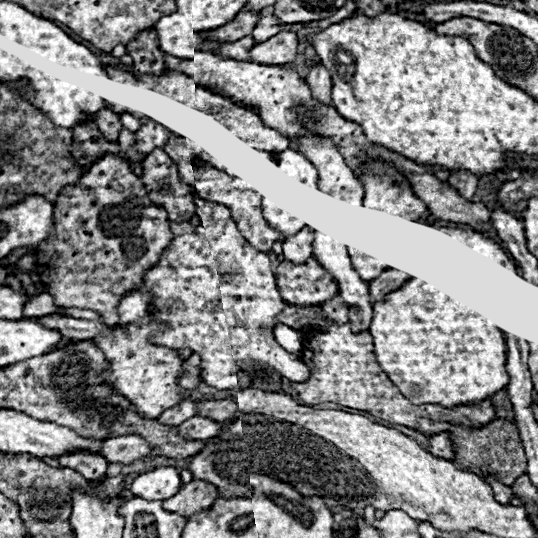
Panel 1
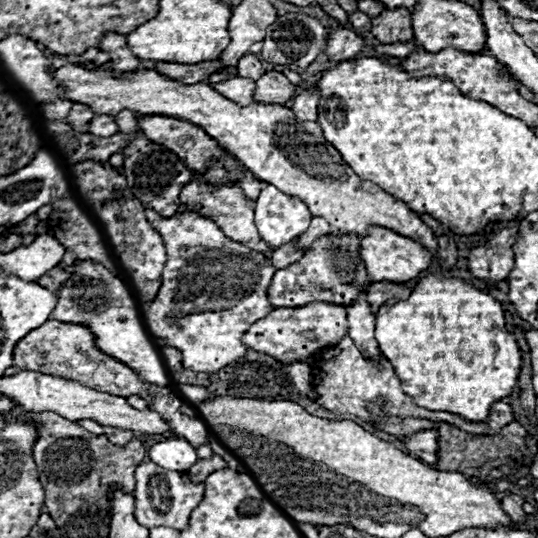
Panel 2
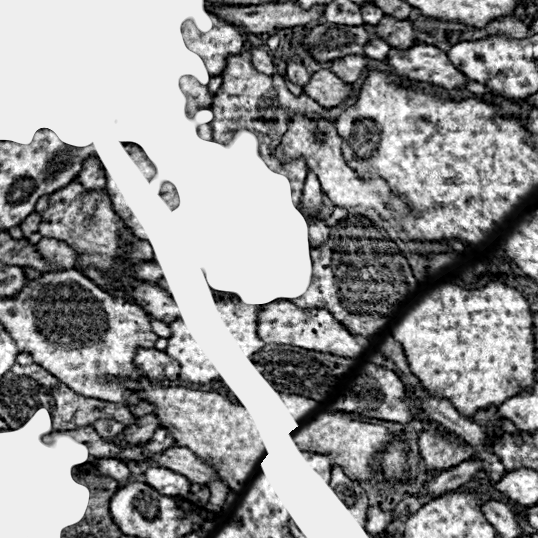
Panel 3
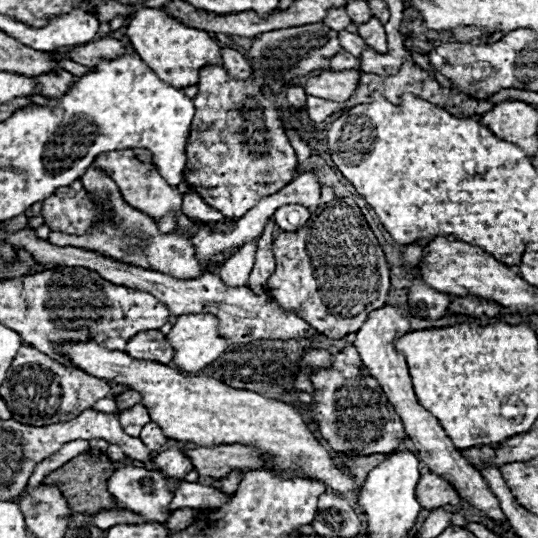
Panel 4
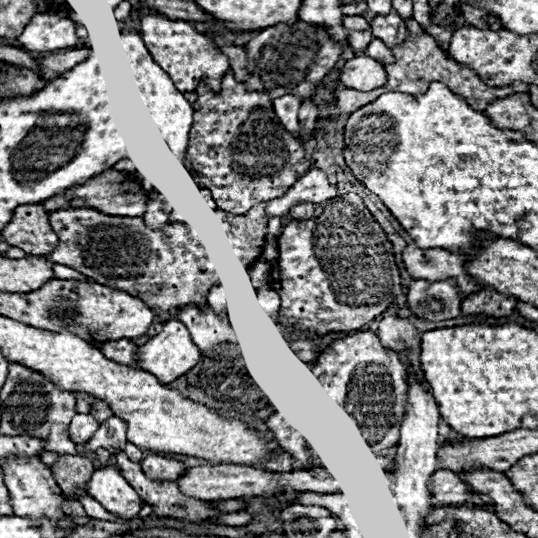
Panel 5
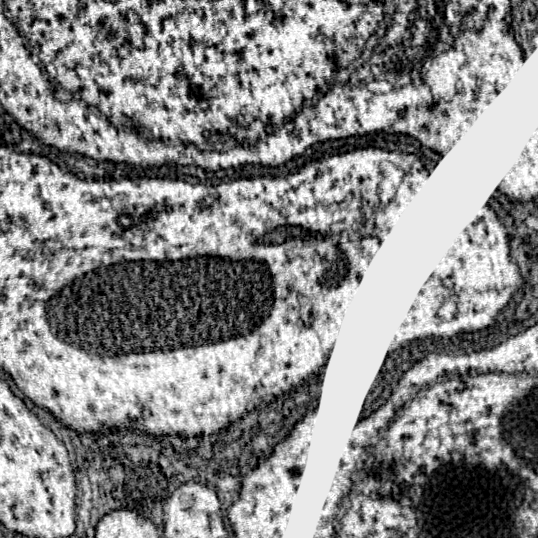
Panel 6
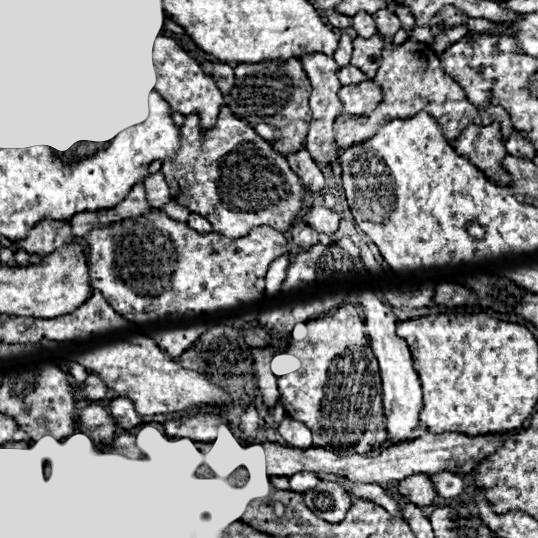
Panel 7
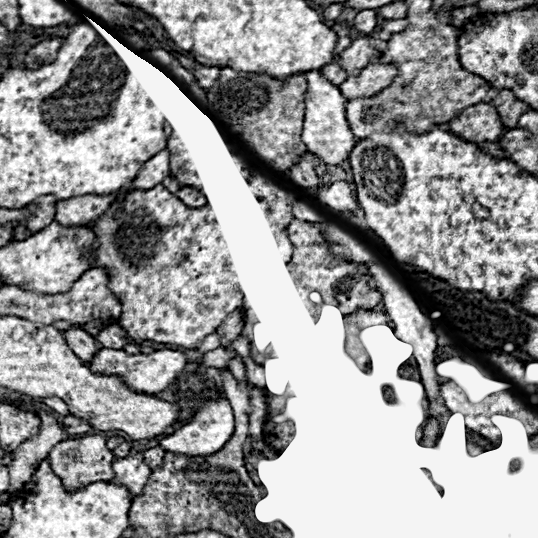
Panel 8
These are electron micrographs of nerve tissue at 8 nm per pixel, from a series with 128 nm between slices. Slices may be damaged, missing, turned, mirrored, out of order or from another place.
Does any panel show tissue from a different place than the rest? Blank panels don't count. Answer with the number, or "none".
6

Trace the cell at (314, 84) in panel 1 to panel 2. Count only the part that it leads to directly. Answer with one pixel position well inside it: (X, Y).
(305, 107)

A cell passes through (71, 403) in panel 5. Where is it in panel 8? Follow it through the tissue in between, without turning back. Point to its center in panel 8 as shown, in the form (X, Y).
(15, 425)

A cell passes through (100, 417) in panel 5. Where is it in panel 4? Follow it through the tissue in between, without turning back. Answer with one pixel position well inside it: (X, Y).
(132, 398)

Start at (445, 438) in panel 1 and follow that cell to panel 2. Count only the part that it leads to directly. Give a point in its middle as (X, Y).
(426, 445)

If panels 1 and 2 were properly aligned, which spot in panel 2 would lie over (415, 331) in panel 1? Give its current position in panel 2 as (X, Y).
(418, 328)

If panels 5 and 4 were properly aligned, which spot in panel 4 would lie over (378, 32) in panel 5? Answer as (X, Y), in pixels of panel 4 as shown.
(358, 43)

